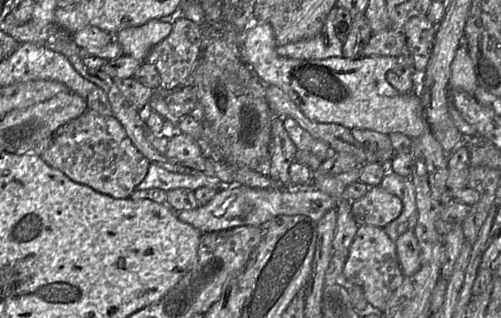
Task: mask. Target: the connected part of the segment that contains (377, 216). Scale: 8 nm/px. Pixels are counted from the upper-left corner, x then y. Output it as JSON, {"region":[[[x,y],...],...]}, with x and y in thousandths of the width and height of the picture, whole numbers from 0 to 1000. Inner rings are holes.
{"region":[[[749,585],[721,626],[701,638],[701,667],[717,711],[766,720],[796,682],[802,632],[772,597]]]}

